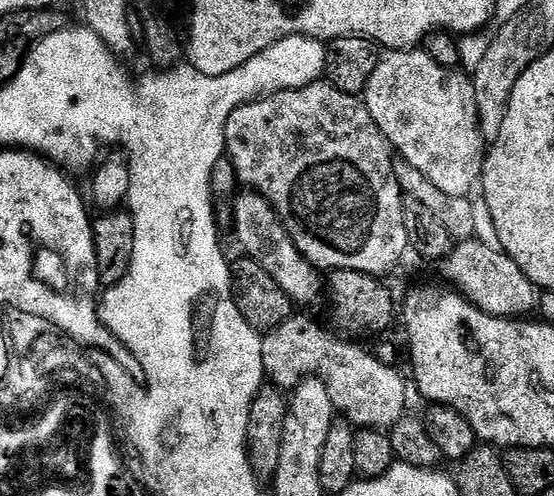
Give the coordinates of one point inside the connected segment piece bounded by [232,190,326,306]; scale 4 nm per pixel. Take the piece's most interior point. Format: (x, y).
(265, 238)

